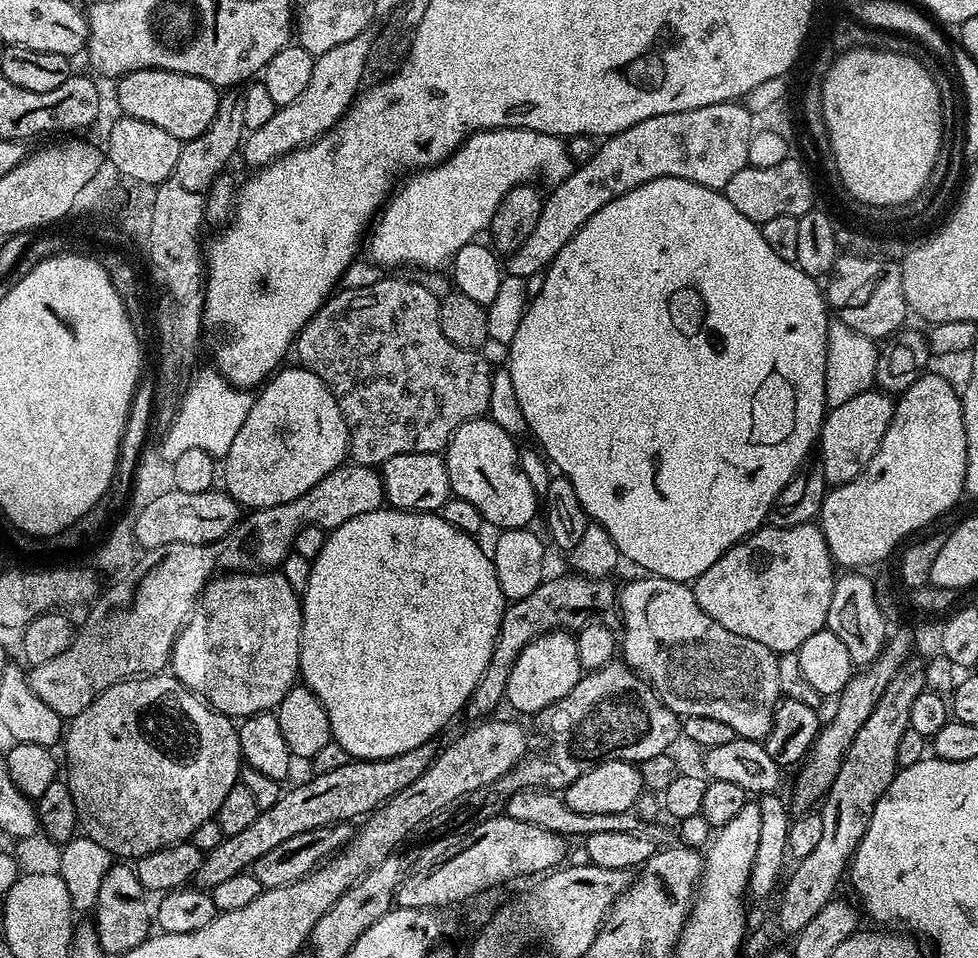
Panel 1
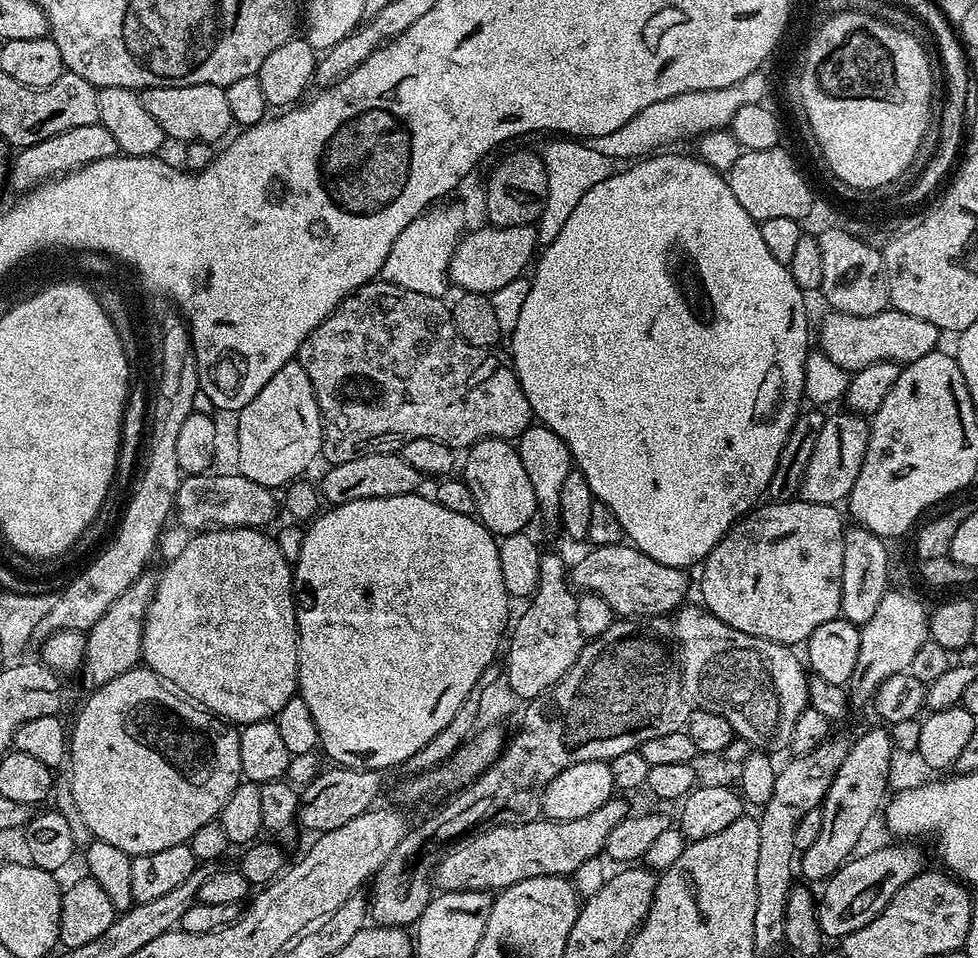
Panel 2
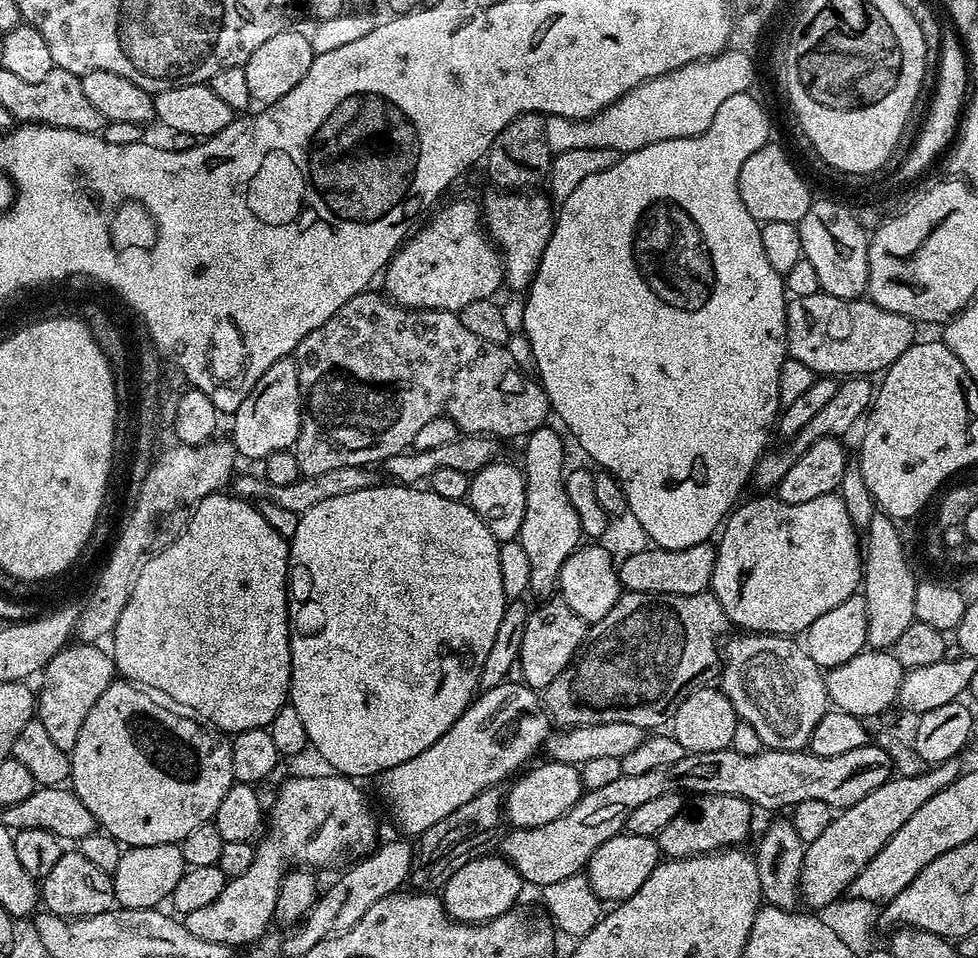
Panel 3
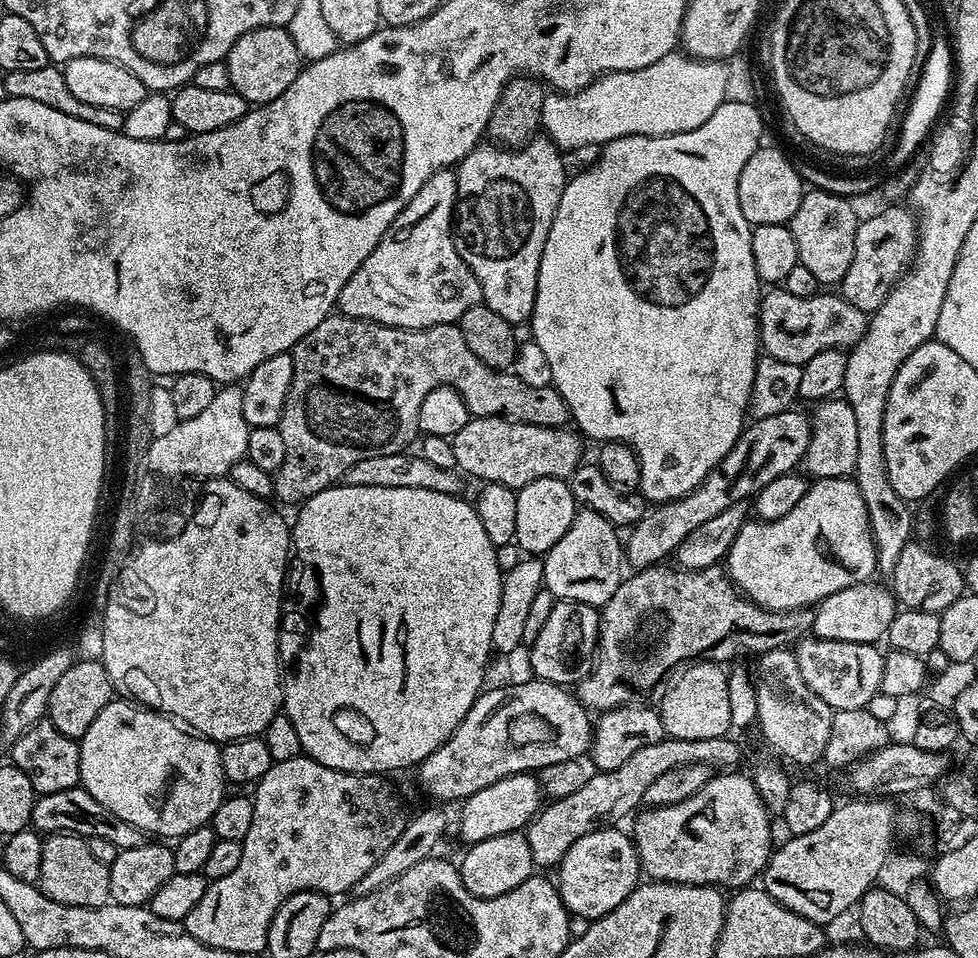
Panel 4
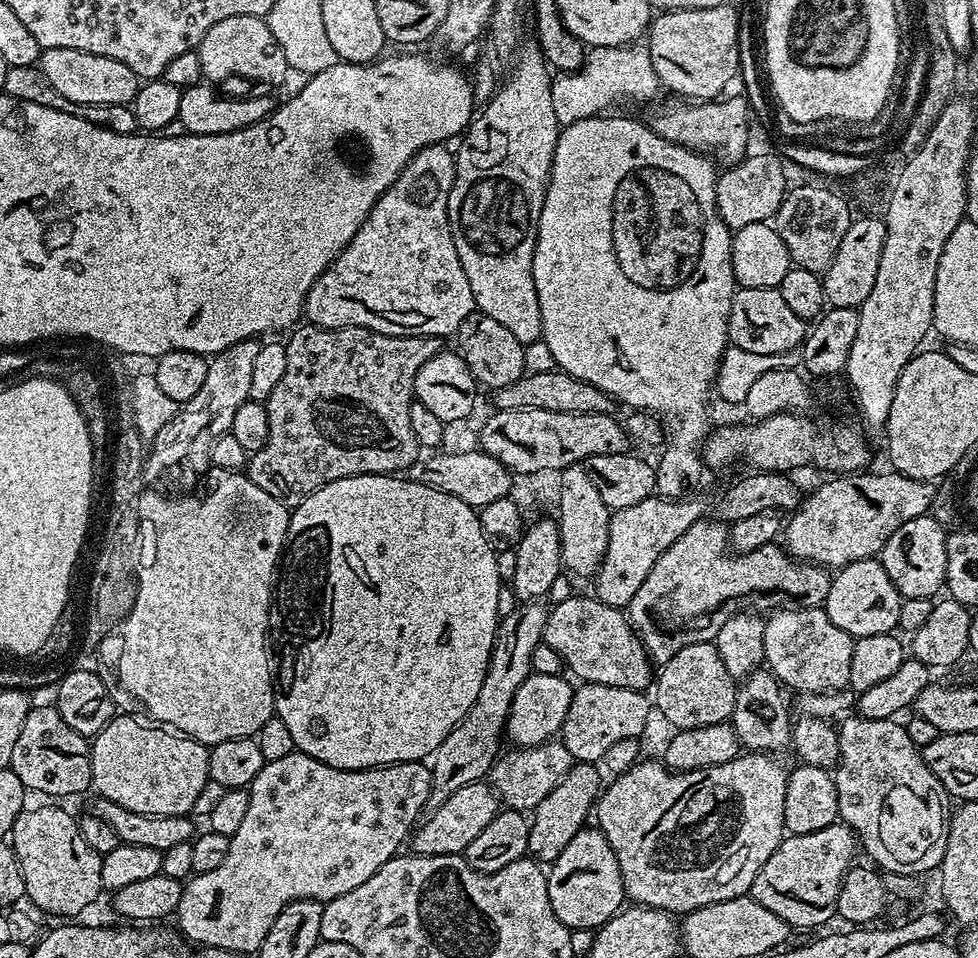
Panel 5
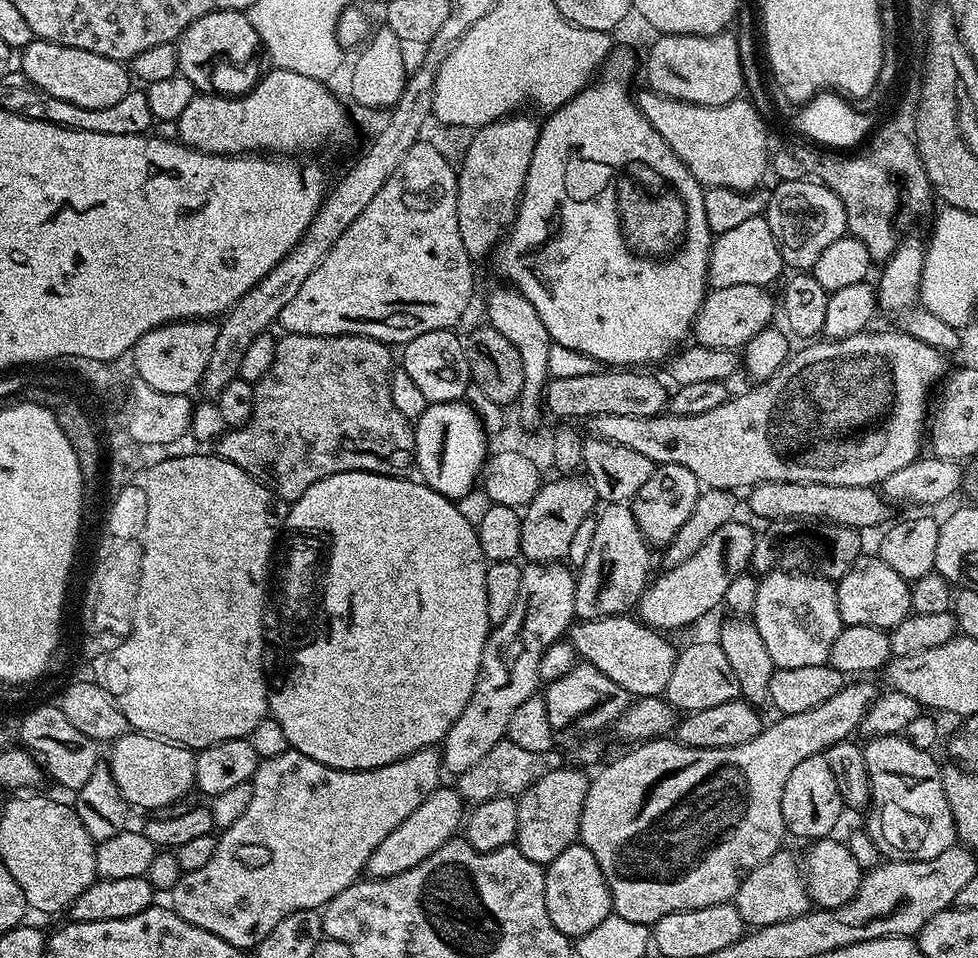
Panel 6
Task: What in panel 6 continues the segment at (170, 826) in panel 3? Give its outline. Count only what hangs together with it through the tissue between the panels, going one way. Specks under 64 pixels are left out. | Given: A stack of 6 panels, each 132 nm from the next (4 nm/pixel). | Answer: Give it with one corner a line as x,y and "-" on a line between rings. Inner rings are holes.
129,730
125,736
111,741
110,748
112,748
110,767
114,774
114,782
133,809
155,810
168,807
193,791
196,782
194,778
196,758
193,749
135,730

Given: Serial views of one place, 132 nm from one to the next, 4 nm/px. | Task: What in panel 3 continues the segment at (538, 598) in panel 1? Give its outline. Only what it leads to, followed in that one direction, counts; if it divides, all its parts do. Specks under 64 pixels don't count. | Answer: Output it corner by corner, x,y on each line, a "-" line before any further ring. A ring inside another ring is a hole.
705,542
698,546
686,546
682,550
666,550
649,546
641,553
621,559
618,564
620,583
629,592
649,592
650,594
698,594
709,591
716,544

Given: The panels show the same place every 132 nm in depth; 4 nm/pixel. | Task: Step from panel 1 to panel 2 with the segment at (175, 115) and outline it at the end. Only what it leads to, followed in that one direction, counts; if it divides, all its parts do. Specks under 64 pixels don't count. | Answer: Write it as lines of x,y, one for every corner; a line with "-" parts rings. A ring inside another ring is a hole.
213,84
146,88
140,92
140,97
142,106
146,106
154,122
162,126
164,135
169,141
193,140
196,144
212,144
215,140
223,141
233,131
230,105
226,103
224,89

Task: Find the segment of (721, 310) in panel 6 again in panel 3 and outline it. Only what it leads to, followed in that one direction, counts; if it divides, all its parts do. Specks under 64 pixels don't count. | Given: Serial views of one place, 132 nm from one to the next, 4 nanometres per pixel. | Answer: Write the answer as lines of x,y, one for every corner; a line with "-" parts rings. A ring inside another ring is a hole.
822,291
797,296
787,301
786,318
788,356
820,376
851,378
883,373
917,339
913,321
907,316
882,310
867,298
843,300

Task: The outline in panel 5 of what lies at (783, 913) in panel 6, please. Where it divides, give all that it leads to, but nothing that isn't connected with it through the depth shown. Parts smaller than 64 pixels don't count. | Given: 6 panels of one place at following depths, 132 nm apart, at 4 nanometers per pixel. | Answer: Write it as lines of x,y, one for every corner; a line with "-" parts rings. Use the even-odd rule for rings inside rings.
843,822
826,826
814,834
785,835
774,854
766,858
766,866
758,870
750,895
793,929
816,928
837,915
840,887
844,885
844,875
853,867
855,852
858,852
856,834

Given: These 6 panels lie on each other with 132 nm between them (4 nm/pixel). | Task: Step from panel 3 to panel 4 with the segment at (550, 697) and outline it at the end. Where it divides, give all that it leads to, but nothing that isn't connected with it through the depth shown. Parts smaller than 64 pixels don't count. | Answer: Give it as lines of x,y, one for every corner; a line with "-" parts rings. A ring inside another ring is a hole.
668,566
642,568
633,571
633,576
625,575
618,590
614,590
614,598
604,604
600,612
600,633
596,639
592,668
574,688
576,699
585,708
601,713
609,712
612,708
627,708
643,701
640,699
671,668
679,669
685,662
695,661
711,653
708,651
718,647
731,632
745,632
748,640
741,642
741,648
751,654
759,654
771,648
795,645
805,639
814,626
816,614
812,608
793,608
791,612
771,612
768,608
759,608
738,591
723,567
703,568
693,572
664,567

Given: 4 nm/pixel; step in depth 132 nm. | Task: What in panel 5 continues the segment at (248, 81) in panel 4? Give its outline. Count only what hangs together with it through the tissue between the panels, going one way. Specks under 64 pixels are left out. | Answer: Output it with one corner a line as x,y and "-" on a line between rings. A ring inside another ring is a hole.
231,16
214,22
214,26
206,30
206,38
202,38
198,51
202,77
208,82
232,80
237,76
240,80
257,80
260,84
280,84
290,76
286,54
263,16

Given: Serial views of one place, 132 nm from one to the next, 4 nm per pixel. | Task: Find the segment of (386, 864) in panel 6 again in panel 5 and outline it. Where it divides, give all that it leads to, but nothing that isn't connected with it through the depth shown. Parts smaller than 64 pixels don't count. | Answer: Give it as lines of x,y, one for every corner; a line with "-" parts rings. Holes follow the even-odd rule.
477,782
470,786
462,786
462,790
454,790
446,802
431,809
419,821
418,827
411,833
410,848
418,856
458,856
464,853
466,846
486,830
486,826
501,811
502,805
491,784

